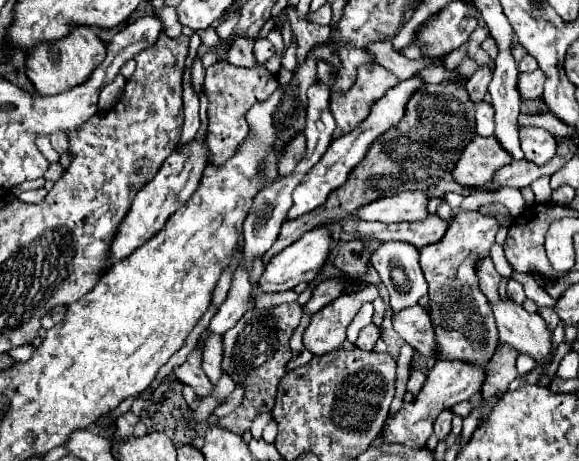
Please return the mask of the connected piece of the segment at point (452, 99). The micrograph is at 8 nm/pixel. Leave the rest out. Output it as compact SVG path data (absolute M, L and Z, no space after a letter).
M446 81L438 85L422 85L410 97L404 117L400 125L388 129L388 133L376 137L372 149L364 155L364 161L352 169L348 181L328 197L328 201L314 211L286 221L278 233L274 245L262 255L262 263L266 265L276 253L298 241L304 233L326 225L330 221L342 221L344 213L354 213L360 205L376 201L380 197L396 195L400 191L426 191L442 179L450 179L450 173L460 159L460 153L476 135L474 129L474 113L476 105L470 101L464 83Z

